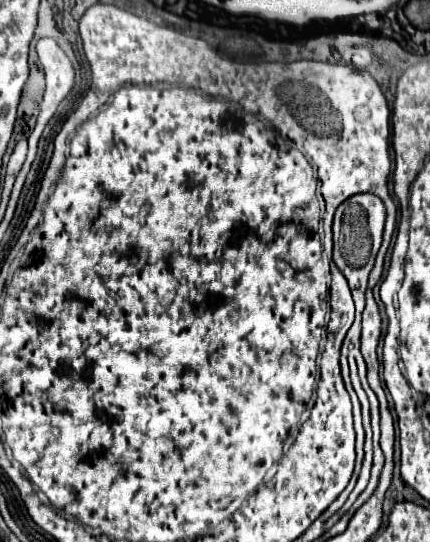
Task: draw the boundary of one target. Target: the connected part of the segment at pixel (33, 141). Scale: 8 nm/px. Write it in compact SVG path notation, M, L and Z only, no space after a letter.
M39 39L37 41L37 53L39 53L39 61L45 69L47 87L45 87L45 95L41 101L37 125L35 125L33 133L29 135L29 153L27 153L25 169L31 167L31 163L35 159L35 151L37 151L37 141L39 141L45 125L53 117L57 105L71 91L73 79L75 79L75 71L73 71L69 57L63 53L63 49L53 39Z

